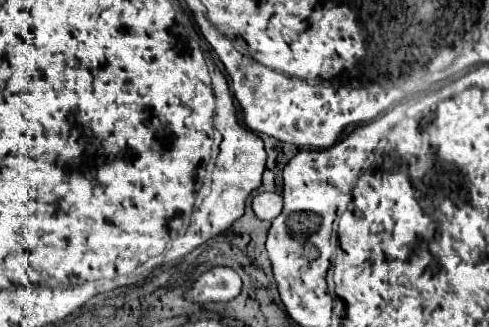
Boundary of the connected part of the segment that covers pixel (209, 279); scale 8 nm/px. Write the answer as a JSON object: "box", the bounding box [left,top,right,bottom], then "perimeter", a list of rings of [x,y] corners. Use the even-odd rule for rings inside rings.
{"box":[188,266,242,304],"perimeter":[[[216,266],[204,272],[194,286],[188,290],[188,298],[200,304],[206,302],[228,302],[240,294],[242,280],[240,276],[226,266]]]}

